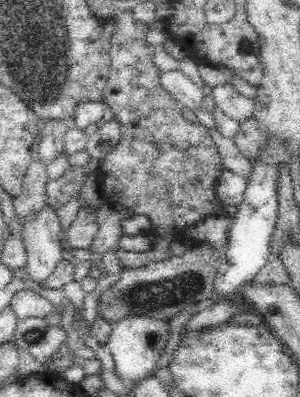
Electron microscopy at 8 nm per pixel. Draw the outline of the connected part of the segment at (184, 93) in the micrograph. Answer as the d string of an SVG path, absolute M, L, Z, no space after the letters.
M180 69L171 73L163 72L161 79L164 85L168 86L172 97L176 99L180 105L188 107L194 114L195 120L209 131L216 129L216 119L212 114L212 110L208 110L204 106L204 93L202 88L194 84L188 76L183 74Z

